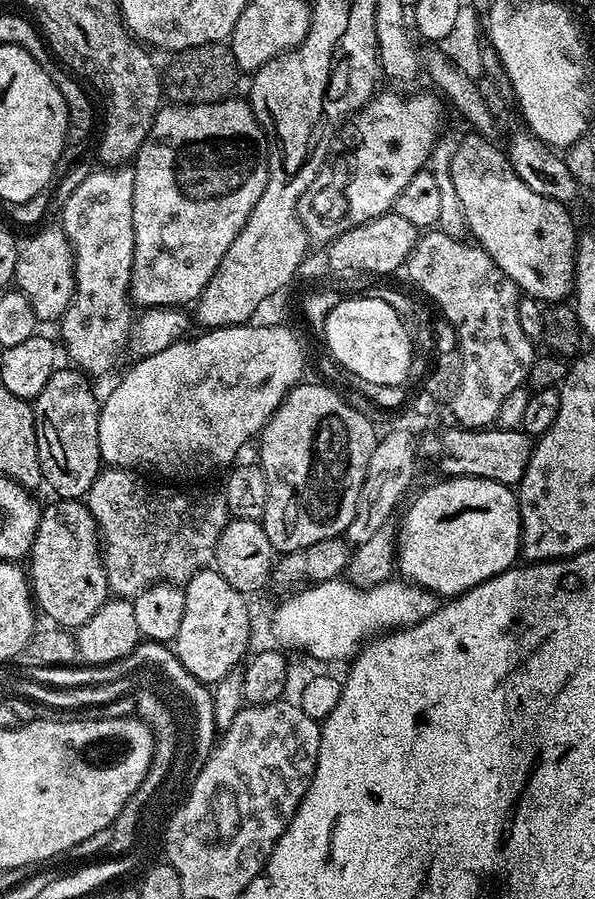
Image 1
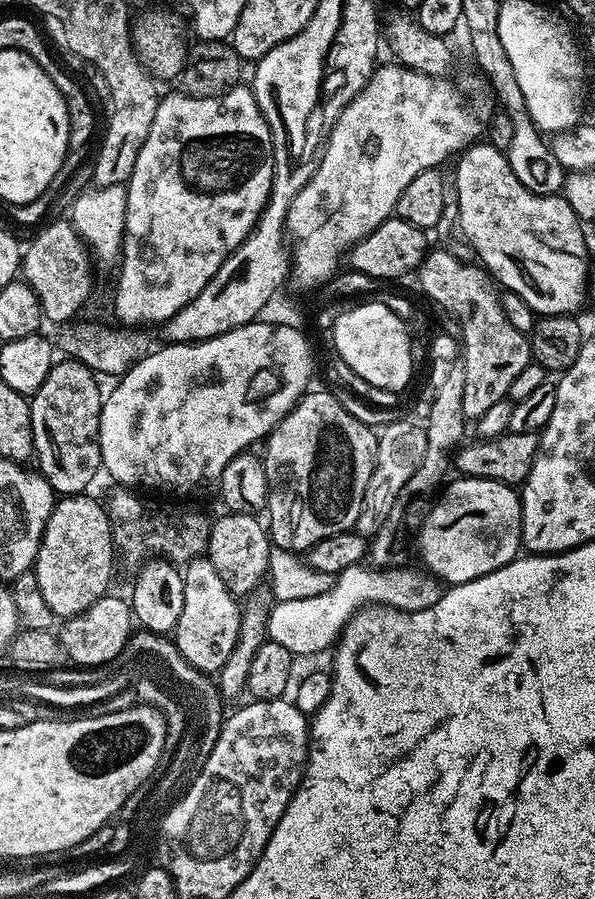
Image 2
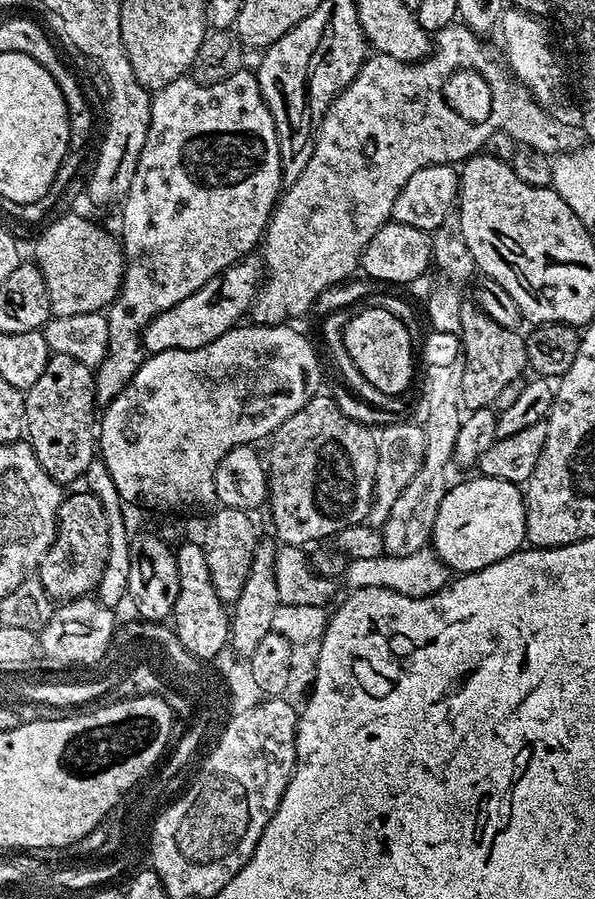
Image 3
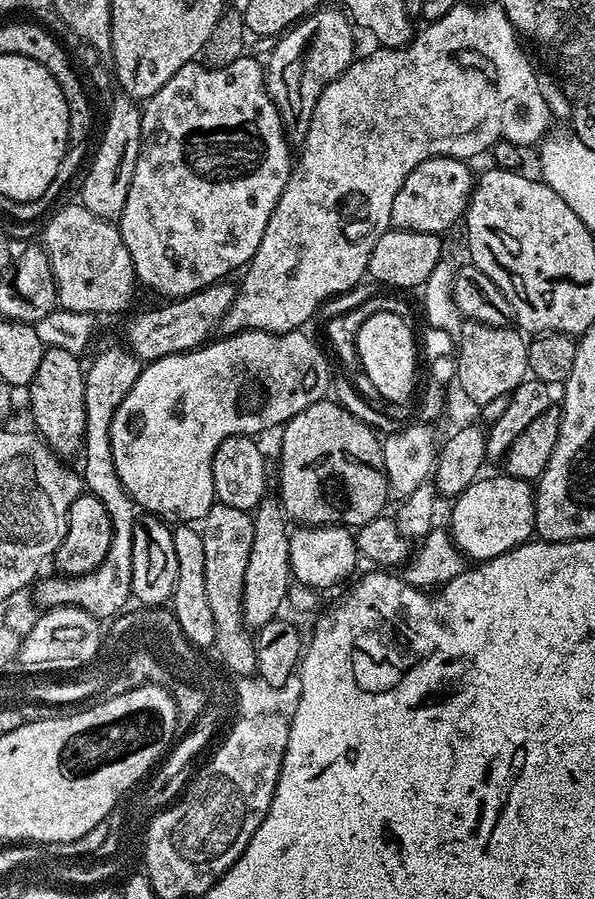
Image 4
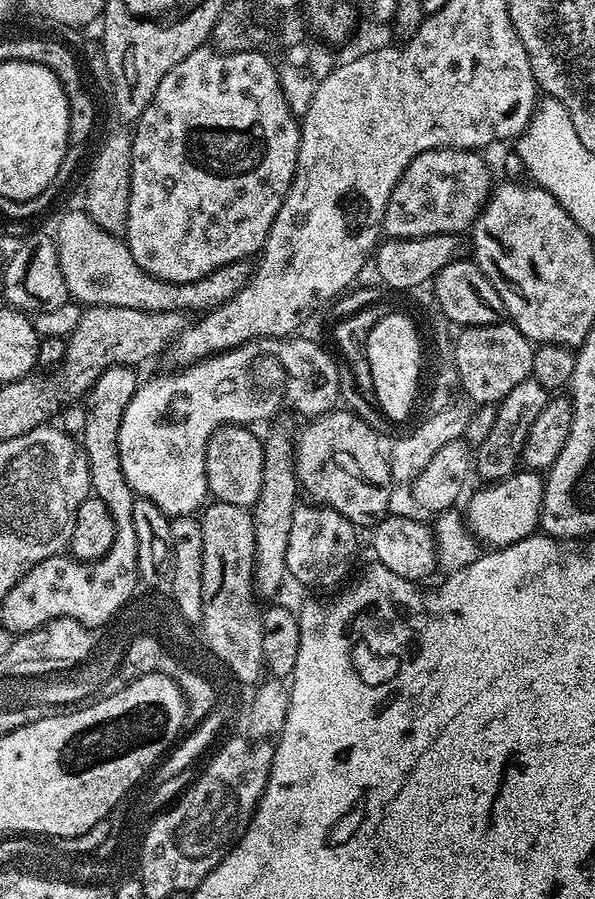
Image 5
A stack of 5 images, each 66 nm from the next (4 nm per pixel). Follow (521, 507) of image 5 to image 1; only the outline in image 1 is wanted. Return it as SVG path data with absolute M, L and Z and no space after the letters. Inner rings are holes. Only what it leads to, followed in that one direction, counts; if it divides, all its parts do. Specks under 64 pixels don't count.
M453 476L451 478L437 479L437 484L424 488L416 497L413 495L407 501L403 509L404 517L398 523L398 543L396 545L396 567L399 575L410 584L416 584L420 588L428 588L441 598L460 596L463 592L469 592L474 586L494 578L498 574L507 572L509 568L517 563L520 556L520 502L517 493L509 485L499 484L493 480L483 480L477 476Z

